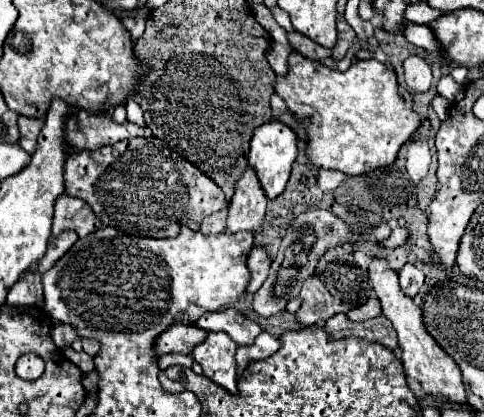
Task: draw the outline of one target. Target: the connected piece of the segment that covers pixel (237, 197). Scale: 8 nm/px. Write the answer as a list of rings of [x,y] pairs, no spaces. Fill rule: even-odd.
[[[247,166],[243,176],[237,180],[233,198],[229,202],[229,218],[227,218],[227,230],[249,230],[257,232],[265,218],[269,198],[265,196],[261,182],[257,182],[257,172]]]

